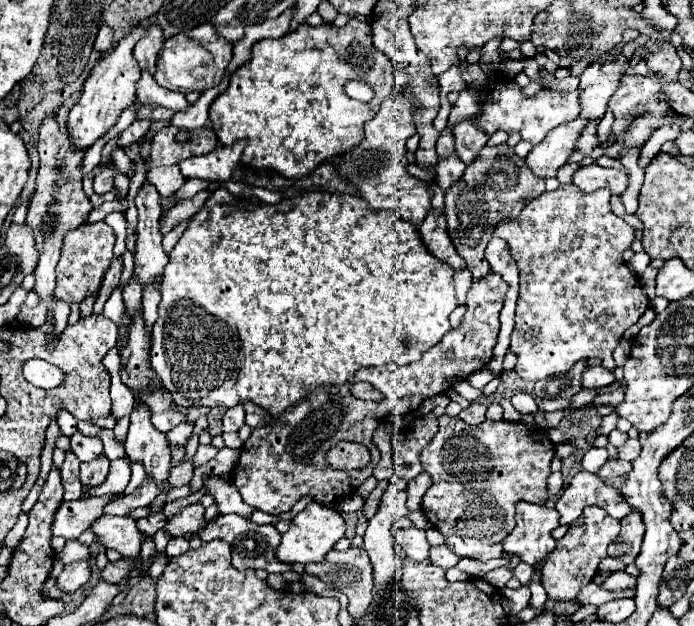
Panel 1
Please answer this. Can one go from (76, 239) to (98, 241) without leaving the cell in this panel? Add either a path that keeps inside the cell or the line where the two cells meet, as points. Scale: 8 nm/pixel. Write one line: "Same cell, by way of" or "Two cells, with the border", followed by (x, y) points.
Same cell, by way of (87, 244)

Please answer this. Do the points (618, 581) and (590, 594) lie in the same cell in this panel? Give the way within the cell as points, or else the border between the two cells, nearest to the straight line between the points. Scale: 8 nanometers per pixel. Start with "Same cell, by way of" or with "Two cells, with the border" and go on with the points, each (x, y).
Two cells, with the border (601, 586), (601, 588), (607, 591), (611, 591), (613, 593), (622, 592), (623, 590), (628, 589), (635, 590)

